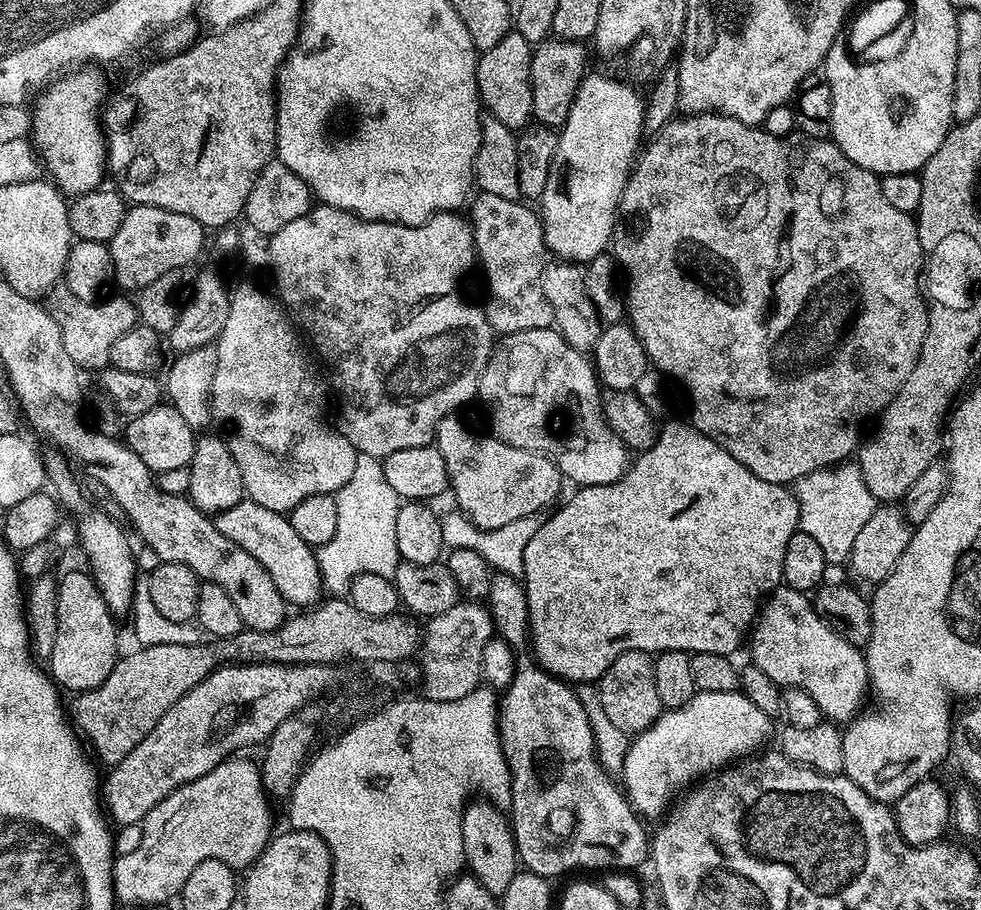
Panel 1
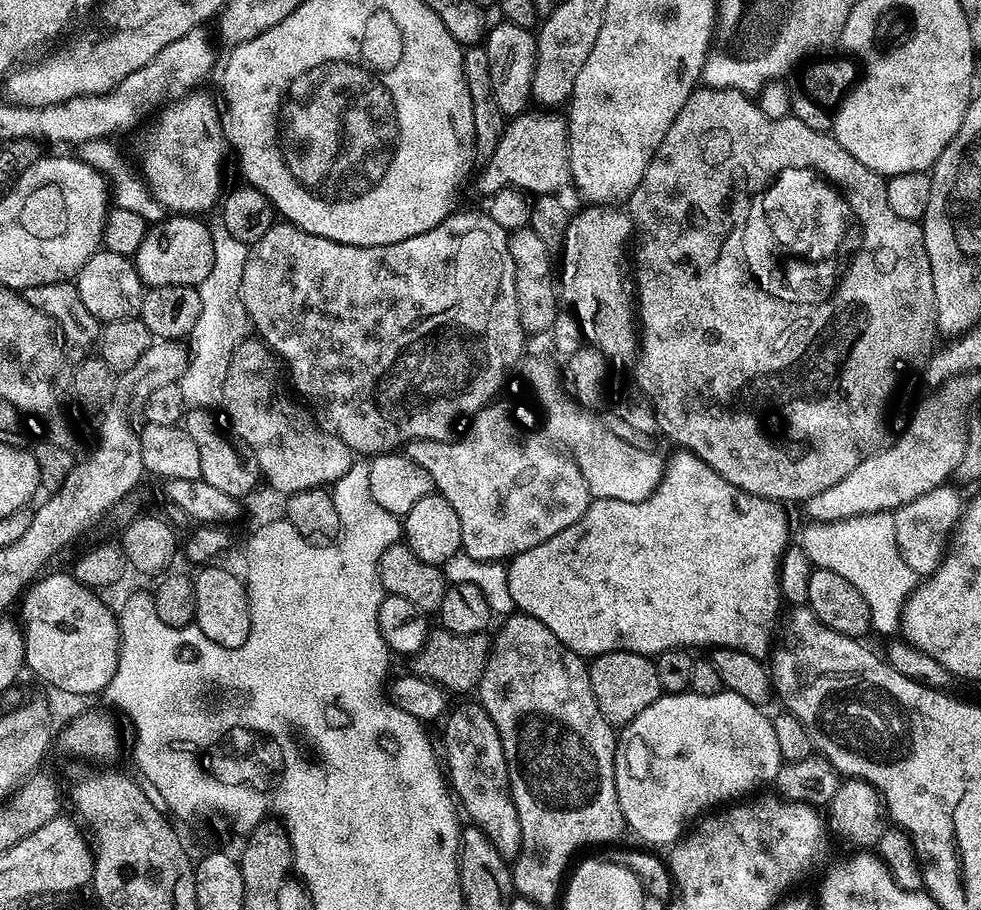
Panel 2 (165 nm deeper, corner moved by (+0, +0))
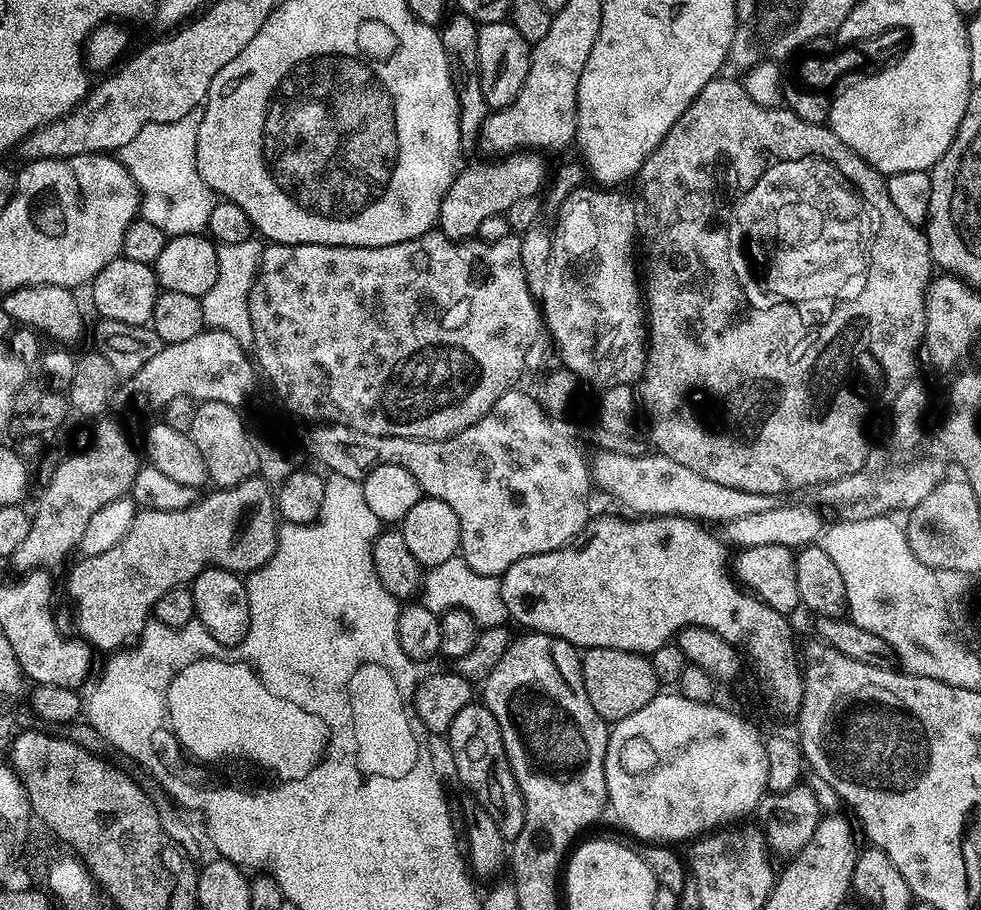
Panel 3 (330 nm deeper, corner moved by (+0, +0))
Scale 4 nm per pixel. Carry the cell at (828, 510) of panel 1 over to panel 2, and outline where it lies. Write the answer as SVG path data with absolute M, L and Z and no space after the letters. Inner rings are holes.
M888 510L859 514L857 516L847 516L844 520L829 520L827 522L816 522L811 525L812 529L804 536L802 547L811 556L813 565L826 570L834 570L834 574L842 574L862 598L866 598L866 606L870 606L870 618L872 628L880 632L896 632L900 625L900 611L909 593L918 583L918 577L910 566L902 558L900 548L896 545L894 538L893 513Z

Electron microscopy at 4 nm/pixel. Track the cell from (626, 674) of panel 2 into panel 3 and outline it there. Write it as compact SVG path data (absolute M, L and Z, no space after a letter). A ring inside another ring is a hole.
M589 648L580 660L580 679L585 694L590 698L590 706L606 722L630 718L634 710L642 710L658 694L654 666L647 655L613 648Z

